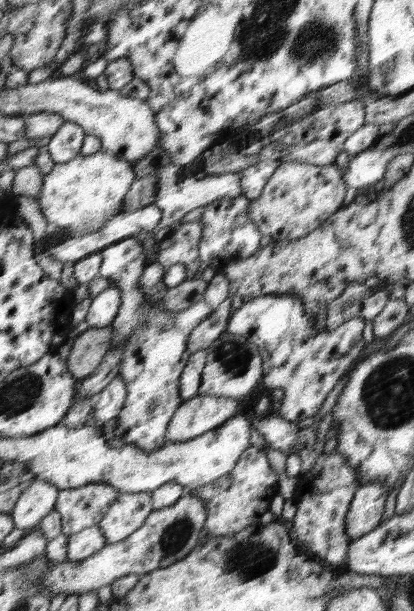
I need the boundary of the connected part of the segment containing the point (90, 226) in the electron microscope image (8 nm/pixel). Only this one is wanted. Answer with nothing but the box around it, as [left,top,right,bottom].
[39,151,138,239]

